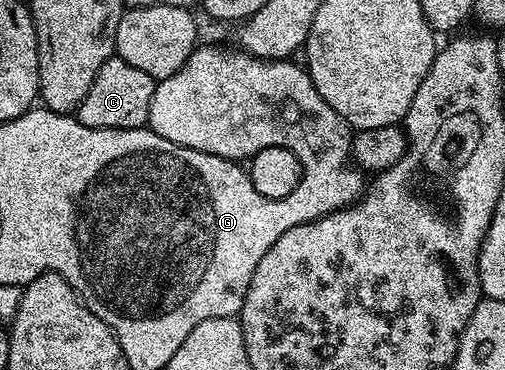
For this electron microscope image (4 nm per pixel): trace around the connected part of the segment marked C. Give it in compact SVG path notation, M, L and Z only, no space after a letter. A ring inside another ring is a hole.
M117 55L109 57L96 71L96 79L92 79L92 87L88 87L88 95L76 110L78 121L84 127L93 129L140 129L150 120L152 107L152 91L155 80L144 71L132 67L122 57Z

